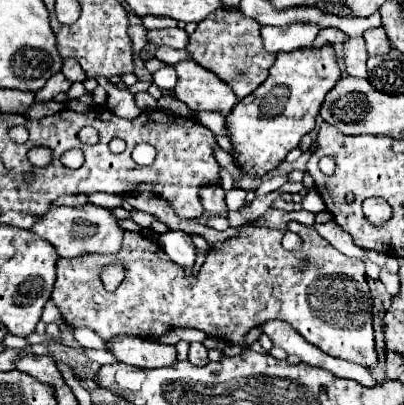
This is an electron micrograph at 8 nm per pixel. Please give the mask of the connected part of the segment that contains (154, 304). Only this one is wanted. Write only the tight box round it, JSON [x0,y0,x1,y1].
[51,221,377,369]

